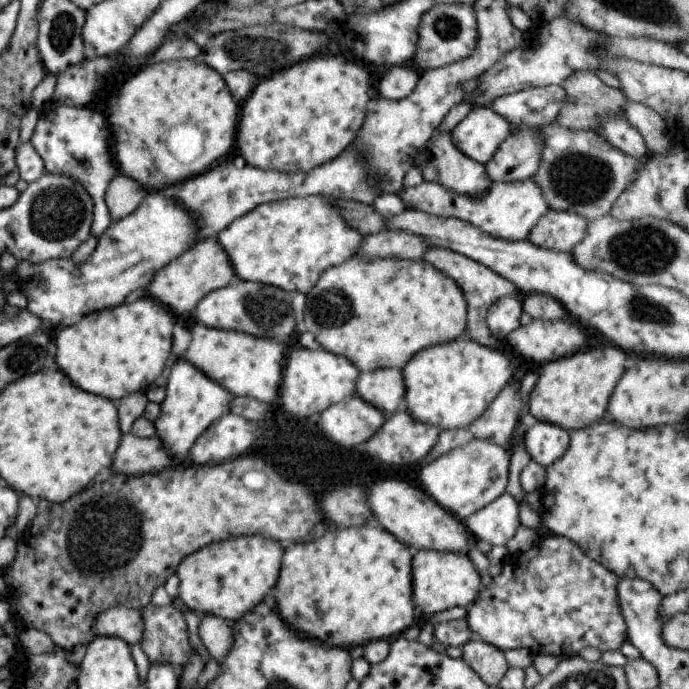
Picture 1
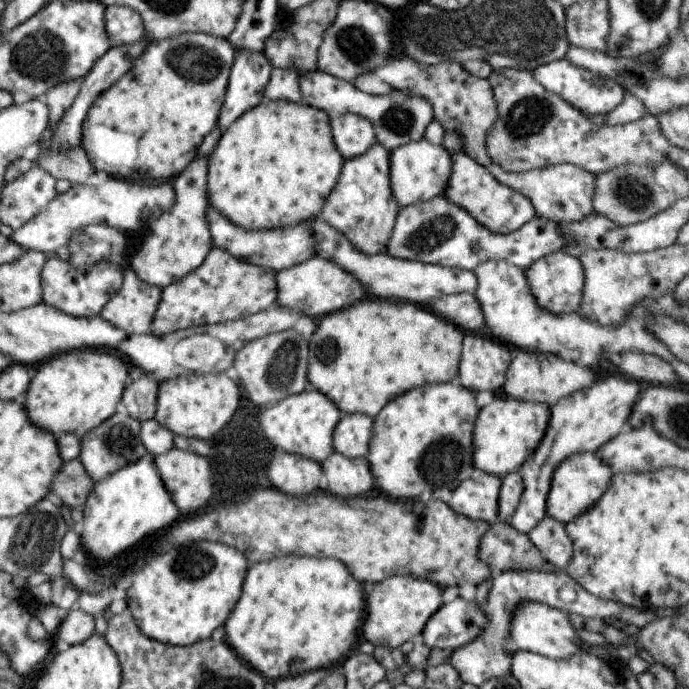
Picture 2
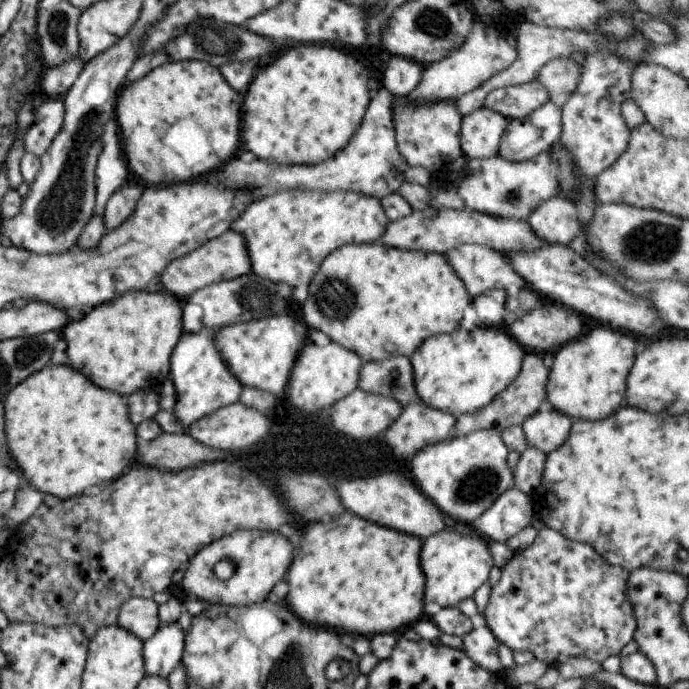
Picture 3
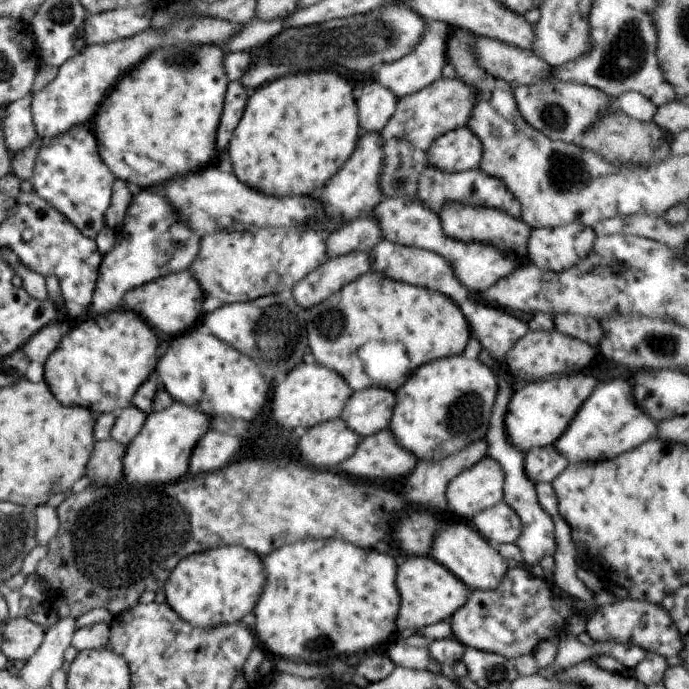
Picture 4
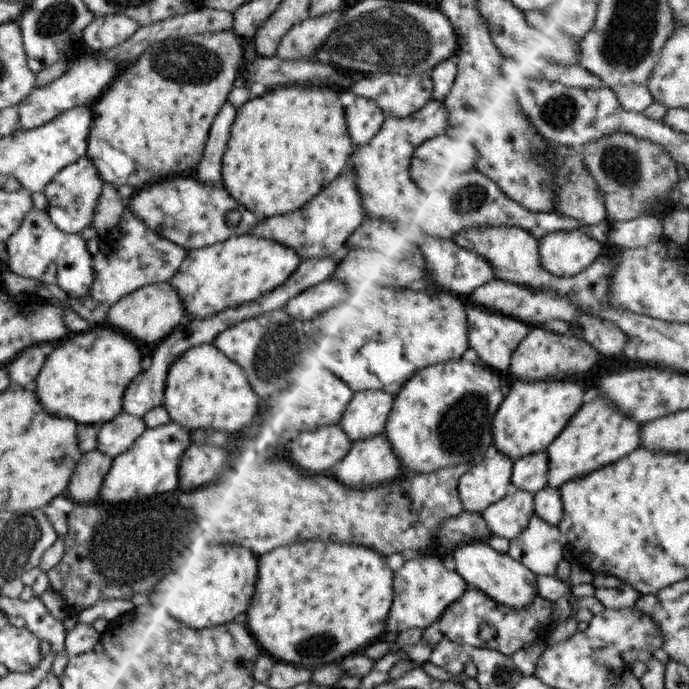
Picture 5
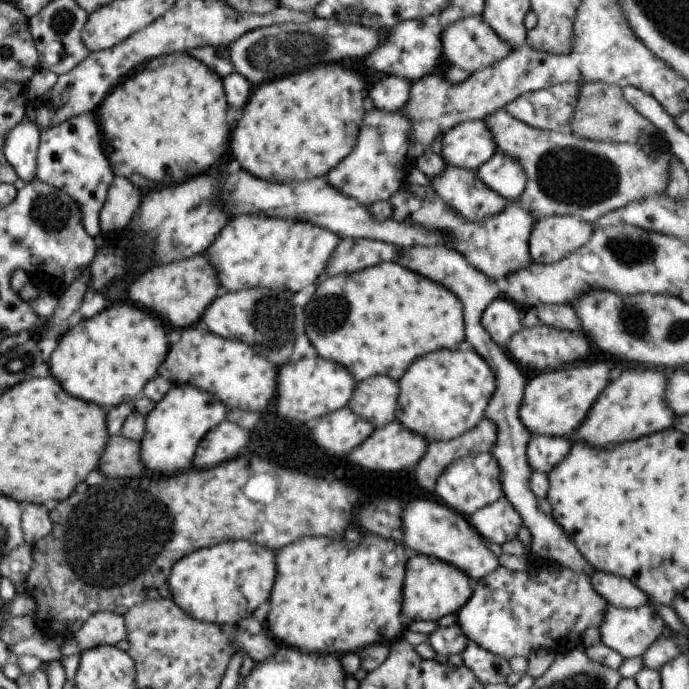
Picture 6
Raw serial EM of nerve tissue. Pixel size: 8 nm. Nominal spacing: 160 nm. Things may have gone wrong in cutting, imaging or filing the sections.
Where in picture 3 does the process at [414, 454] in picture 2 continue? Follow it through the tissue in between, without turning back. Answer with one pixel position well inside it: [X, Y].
[459, 374]

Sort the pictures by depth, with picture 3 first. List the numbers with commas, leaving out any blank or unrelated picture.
3, 1, 6, 4, 5, 2

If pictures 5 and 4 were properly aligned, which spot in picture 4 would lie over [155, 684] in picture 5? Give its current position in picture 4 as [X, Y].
[152, 688]

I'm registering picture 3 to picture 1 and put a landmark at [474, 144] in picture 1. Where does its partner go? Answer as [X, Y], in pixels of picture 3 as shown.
[474, 144]

